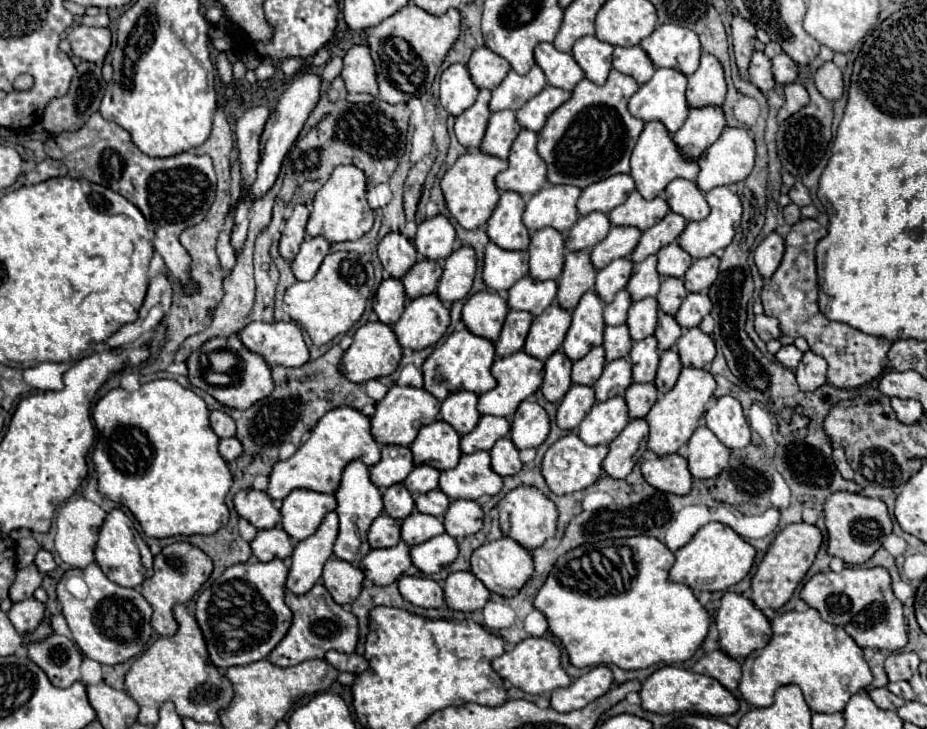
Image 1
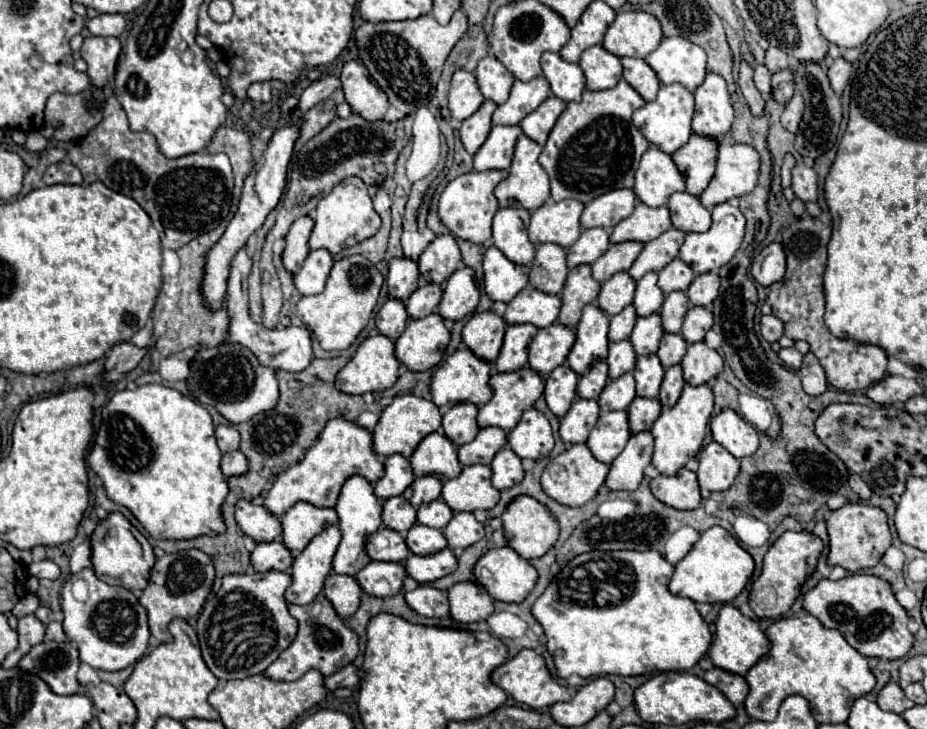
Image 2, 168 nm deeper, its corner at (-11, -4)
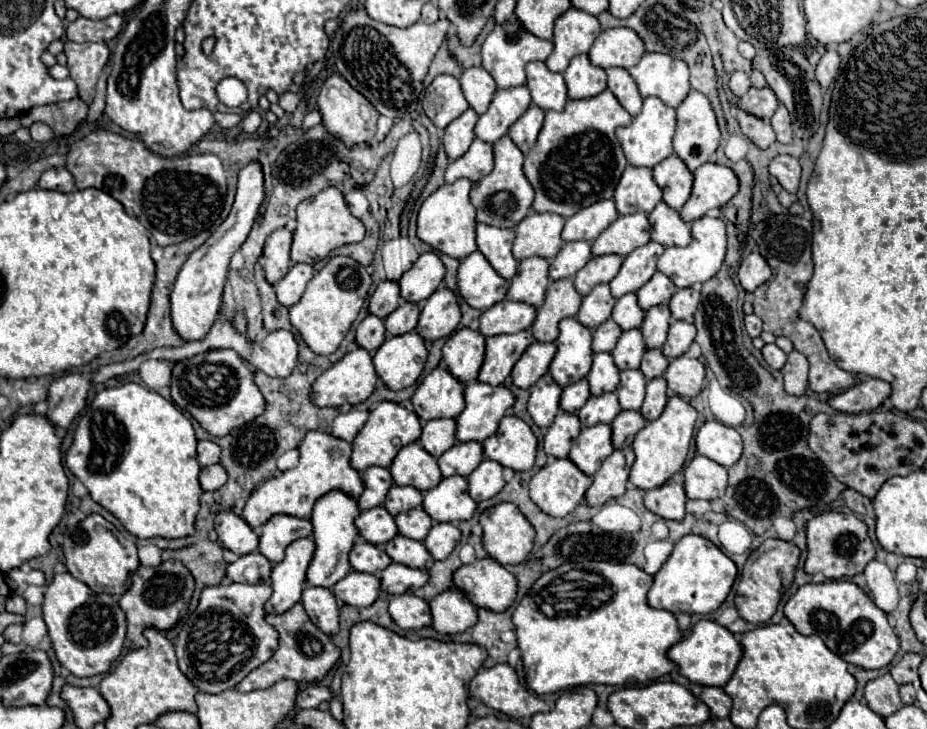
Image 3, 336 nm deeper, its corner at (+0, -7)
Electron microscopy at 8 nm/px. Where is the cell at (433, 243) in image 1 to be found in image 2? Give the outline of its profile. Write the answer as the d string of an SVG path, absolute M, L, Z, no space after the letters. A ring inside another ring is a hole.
M452 235L436 237L418 259L420 275L428 283L442 285L460 267L460 249Z

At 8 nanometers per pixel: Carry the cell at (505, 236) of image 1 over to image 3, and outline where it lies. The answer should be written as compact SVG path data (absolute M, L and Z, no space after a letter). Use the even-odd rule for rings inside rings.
M477 224L477 248L489 260L489 264L507 280L517 272L517 260L511 252L513 228L495 228L489 224Z

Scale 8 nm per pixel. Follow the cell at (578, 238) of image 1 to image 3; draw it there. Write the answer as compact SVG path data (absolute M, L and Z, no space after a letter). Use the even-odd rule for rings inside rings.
M585 240L565 242L549 266L549 276L553 280L575 276L591 258L593 258L593 254L591 254L589 242L585 242Z

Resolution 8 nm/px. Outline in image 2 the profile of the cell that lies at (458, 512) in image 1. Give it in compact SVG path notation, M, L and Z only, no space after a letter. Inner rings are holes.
M454 513L450 523L444 527L444 537L450 549L466 549L484 537L484 525L478 523L472 513Z

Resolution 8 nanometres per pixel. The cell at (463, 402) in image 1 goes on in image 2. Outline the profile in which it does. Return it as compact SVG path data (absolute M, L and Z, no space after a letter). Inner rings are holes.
M460 403L452 409L448 409L442 417L442 429L444 435L458 447L464 443L470 443L476 433L478 433L478 425L476 425L476 405L470 403Z

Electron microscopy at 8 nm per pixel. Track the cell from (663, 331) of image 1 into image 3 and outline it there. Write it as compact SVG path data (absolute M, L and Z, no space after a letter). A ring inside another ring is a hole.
M651 348L643 354L641 360L641 372L645 374L647 380L653 380L657 376L663 376L665 368L669 366L669 360L663 356L663 352L659 348Z

